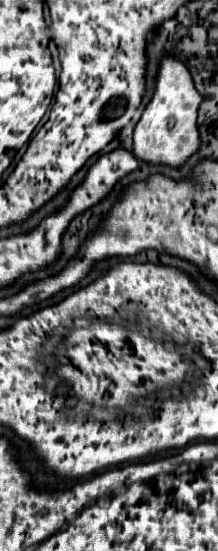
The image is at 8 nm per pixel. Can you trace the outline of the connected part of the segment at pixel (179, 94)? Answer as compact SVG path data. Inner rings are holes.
M165 57L159 73L157 73L157 87L151 103L145 107L135 133L133 133L133 155L137 161L149 165L169 165L171 169L181 169L185 161L195 155L201 147L199 131L197 131L197 107L201 103L201 95L197 93L193 79L187 67L173 59Z

